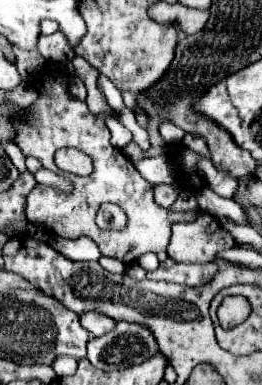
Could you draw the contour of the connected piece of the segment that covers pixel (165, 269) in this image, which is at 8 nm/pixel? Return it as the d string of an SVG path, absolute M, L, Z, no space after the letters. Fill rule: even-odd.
M169 258L161 262L155 272L147 272L147 278L195 287L207 284L213 278L215 270L217 270L215 264L185 264L185 262L175 262Z

